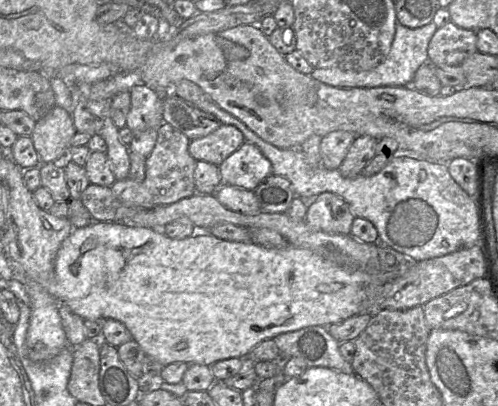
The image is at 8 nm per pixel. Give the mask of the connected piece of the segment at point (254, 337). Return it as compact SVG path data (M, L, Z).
M92 222L81 228L74 228L62 242L54 261L54 279L49 292L60 305L66 305L73 313L83 320L103 321L115 319L123 323L145 354L162 365L174 362L202 364L211 366L213 363L238 357L245 358L260 342L273 339L279 334L296 331L310 326L329 326L345 319L369 313L369 297L375 296L375 290L383 282L364 270L349 269L336 265L310 249L288 244L284 248L267 248L253 242L236 242L216 238L209 232L198 231L184 239L172 239L160 229L130 227L121 222Z

